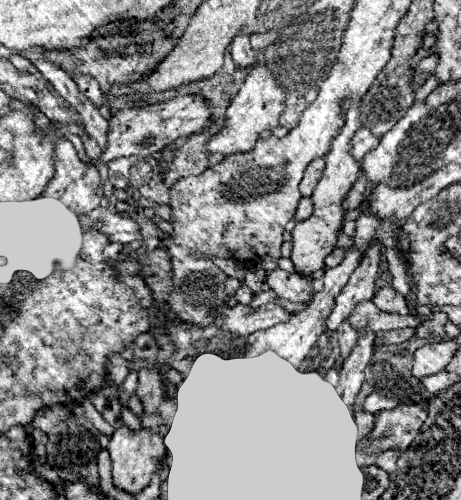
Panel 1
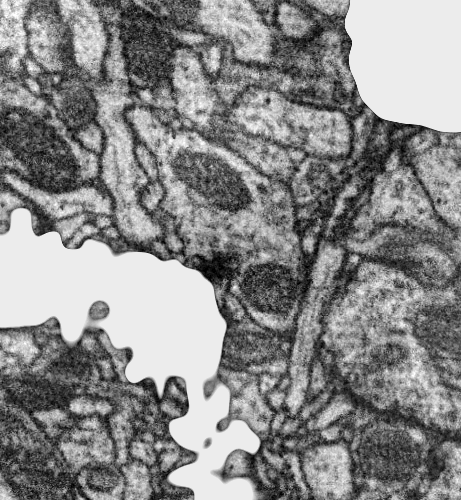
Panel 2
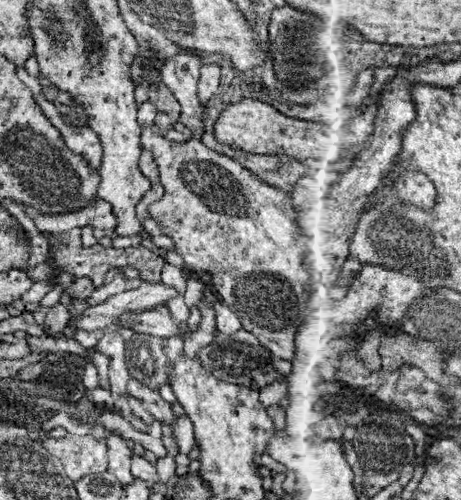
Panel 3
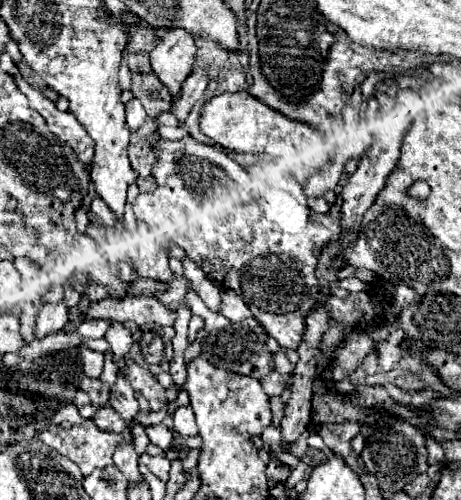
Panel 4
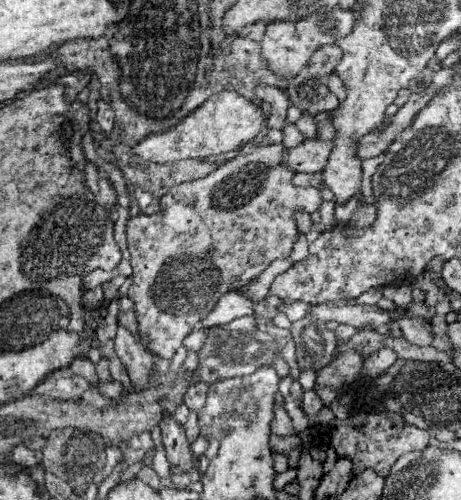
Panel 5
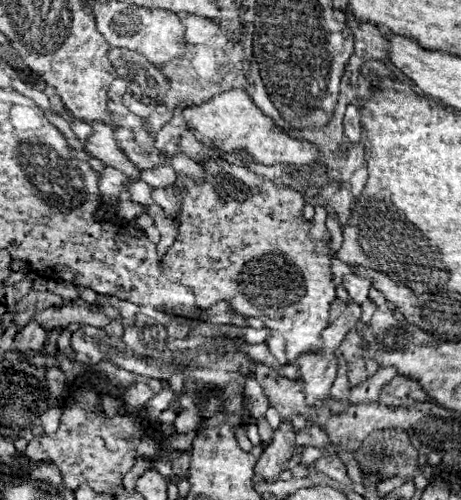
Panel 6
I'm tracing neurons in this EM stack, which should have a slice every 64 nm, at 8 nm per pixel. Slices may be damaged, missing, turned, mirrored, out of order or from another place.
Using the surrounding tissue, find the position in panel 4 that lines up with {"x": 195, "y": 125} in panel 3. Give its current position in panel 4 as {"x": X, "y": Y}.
{"x": 188, "y": 118}

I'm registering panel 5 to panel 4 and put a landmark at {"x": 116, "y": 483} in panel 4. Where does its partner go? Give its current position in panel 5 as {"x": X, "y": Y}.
{"x": 351, "y": 483}

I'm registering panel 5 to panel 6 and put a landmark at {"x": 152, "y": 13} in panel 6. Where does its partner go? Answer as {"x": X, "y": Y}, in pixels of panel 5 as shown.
{"x": 302, "y": 13}

